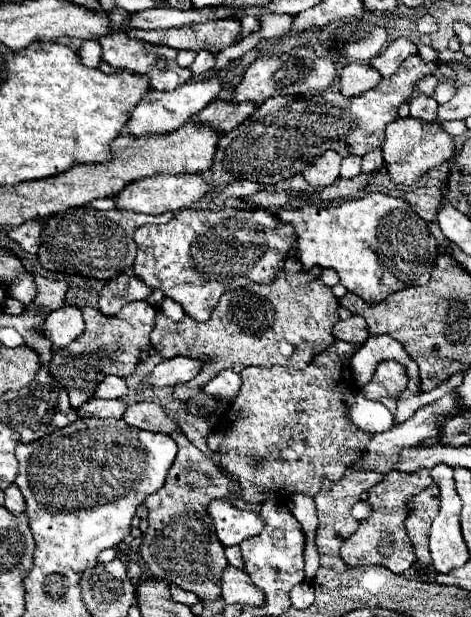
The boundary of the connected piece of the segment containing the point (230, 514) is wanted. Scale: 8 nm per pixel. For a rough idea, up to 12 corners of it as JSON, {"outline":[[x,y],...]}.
{"outline":[[216,499],[208,505],[222,545],[258,535],[258,513]]}

